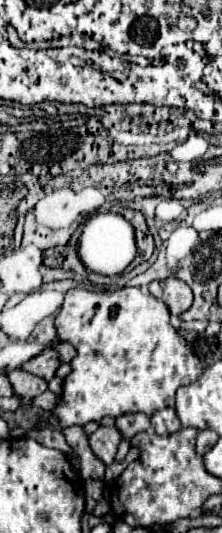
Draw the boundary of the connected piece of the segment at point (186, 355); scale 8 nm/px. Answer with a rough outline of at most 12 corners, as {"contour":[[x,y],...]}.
{"contour":[[74,288],[64,428],[152,416],[204,364],[140,288]]}

